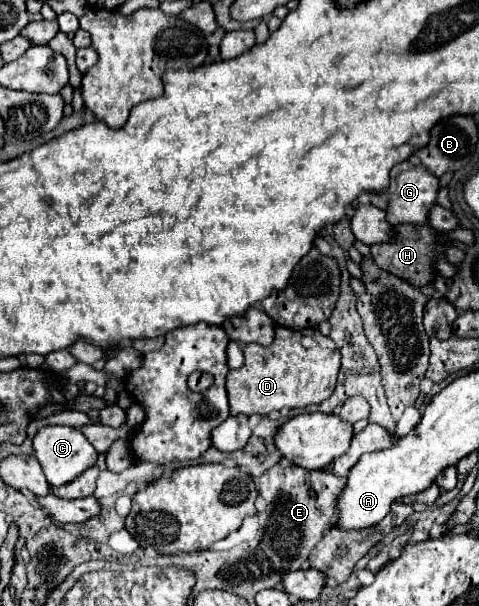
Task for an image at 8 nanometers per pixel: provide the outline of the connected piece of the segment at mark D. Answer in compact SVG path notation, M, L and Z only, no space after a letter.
M277 325L271 345L263 347L249 343L243 351L245 365L241 369L231 369L227 375L231 415L267 415L283 407L295 409L319 405L335 389L341 357L335 349L335 343L329 337L321 335L317 329L289 329Z

